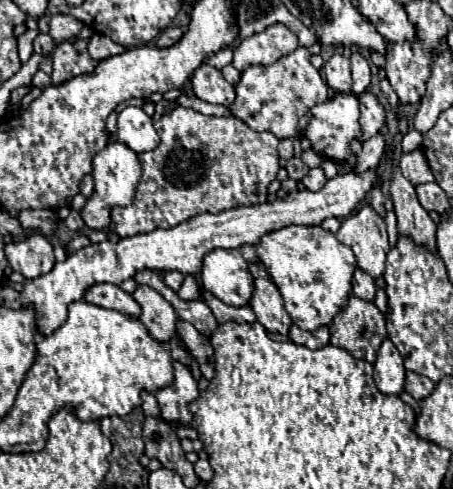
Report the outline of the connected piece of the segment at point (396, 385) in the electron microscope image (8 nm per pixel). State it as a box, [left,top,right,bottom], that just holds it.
[373,339,405,395]

